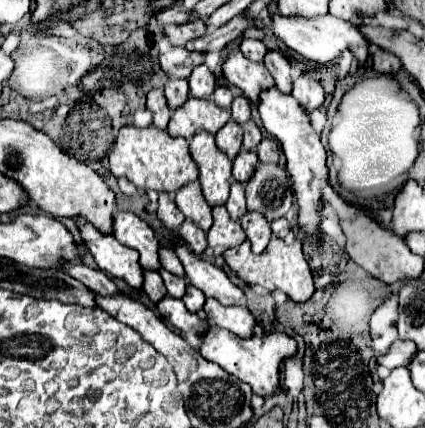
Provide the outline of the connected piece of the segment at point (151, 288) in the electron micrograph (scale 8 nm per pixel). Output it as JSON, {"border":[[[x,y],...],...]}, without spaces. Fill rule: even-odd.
{"border":[[[144,270],[144,286],[142,290],[148,294],[148,298],[152,302],[158,302],[162,300],[162,296],[166,296],[166,288],[162,284],[162,278],[158,272],[152,272],[152,270]]]}

